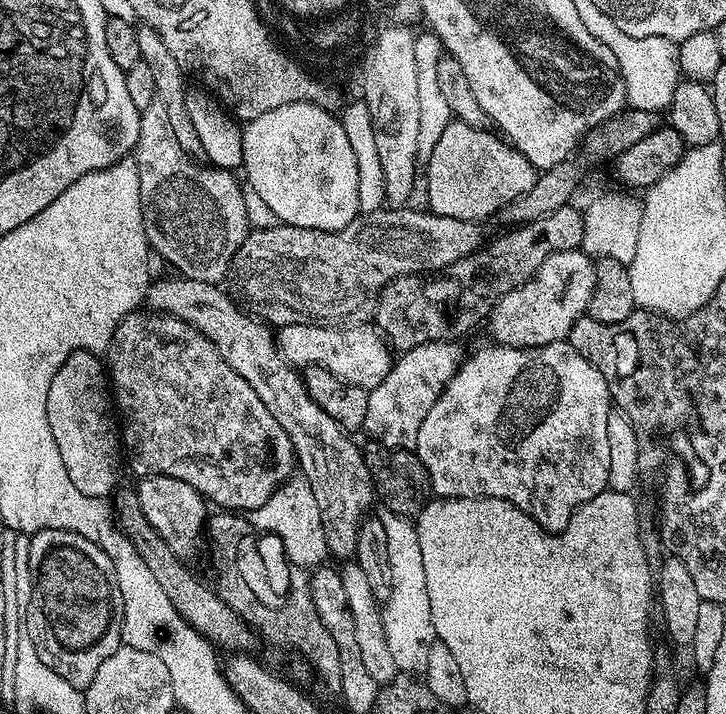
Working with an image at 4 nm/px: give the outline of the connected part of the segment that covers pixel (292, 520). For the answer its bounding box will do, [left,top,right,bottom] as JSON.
[250,474,329,570]

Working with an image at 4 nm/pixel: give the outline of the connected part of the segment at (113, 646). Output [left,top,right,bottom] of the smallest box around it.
[22,530,122,690]

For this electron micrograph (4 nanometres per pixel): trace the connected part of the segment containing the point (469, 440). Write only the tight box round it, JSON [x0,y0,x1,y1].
[414,342,614,532]

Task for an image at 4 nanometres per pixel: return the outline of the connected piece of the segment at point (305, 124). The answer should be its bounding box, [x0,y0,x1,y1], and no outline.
[242,102,360,232]

